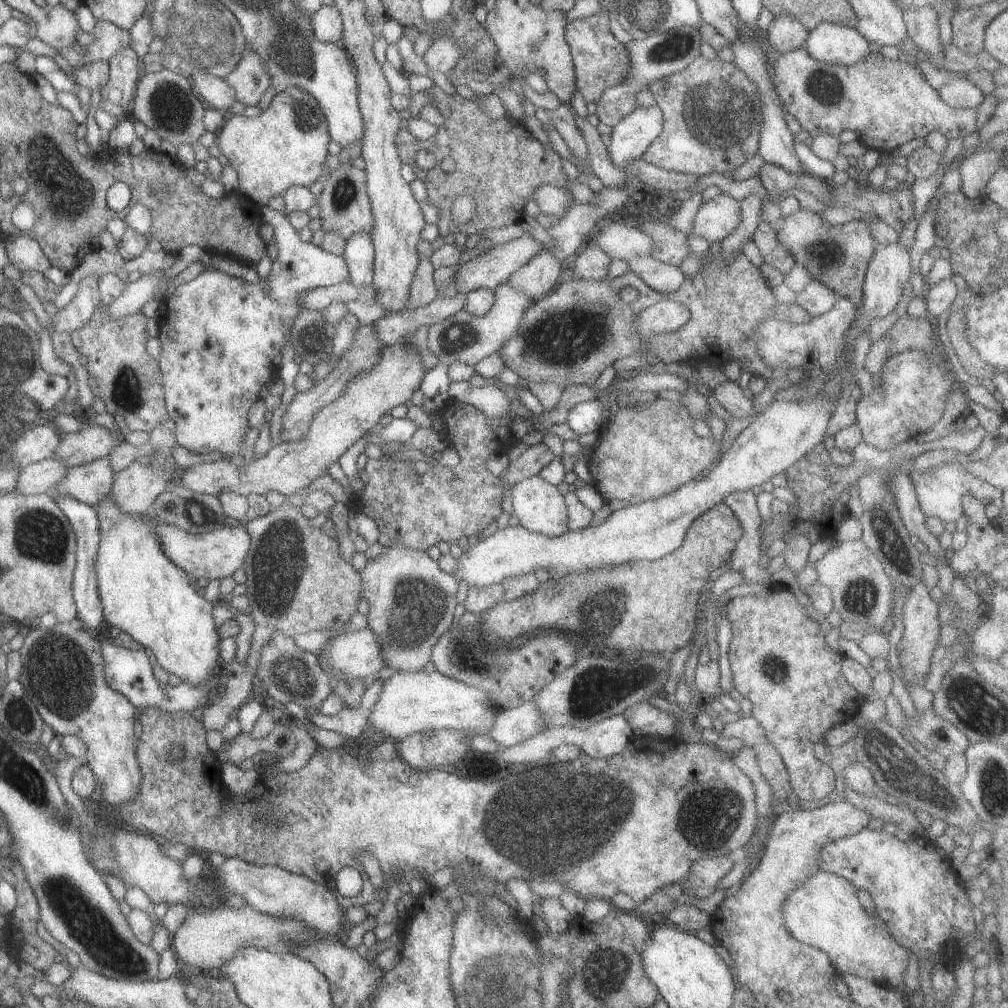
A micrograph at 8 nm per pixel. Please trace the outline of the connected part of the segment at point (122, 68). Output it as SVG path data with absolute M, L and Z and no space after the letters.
M125 46L117 49L106 64L108 79L99 90L101 101L98 108L119 119L124 118L131 108L136 81L142 74L139 59L129 46Z

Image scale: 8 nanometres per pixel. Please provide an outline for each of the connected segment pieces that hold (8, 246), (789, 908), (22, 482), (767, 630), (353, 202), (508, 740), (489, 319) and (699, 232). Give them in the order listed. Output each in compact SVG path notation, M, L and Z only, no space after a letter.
M27 236L4 238L5 251L9 263L19 271L34 271L43 273L51 265L42 254L40 247Z
M818 870L797 886L782 903L781 919L785 931L803 945L821 950L839 976L850 975L878 983L889 988L902 989L902 973L910 952L892 940L879 917L866 914L859 905L857 890L846 880Z
M52 457L42 459L19 470L13 491L19 495L48 493L68 470L65 463Z
M769 590L769 594L761 596L737 596L733 600L729 600L725 605L725 615L730 625L730 642L728 643L728 652L726 658L730 667L731 685L744 699L751 703L751 717L758 723L763 730L765 739L771 747L777 751L779 757L783 761L785 769L789 774L789 787L793 789L792 794L801 801L817 801L824 800L835 788L836 778L829 766L821 763L816 755L816 746L823 742L823 737L827 731L837 724L843 724L851 718L851 713L855 713L855 696L857 692L849 687L849 684L842 678L840 674L840 661L842 654L834 652L826 646L824 642L824 631L821 631L818 622L806 615L804 608L796 600L795 596L788 590Z
M340 164L322 179L322 183L321 195L315 198L319 206L318 218L321 219L321 229L338 233L344 240L358 231L370 234L373 220L364 188L364 172L350 164Z
M531 701L497 712L493 728L489 730L489 738L501 744L501 748L511 747L523 742L532 735L537 735L542 726L542 713Z
M504 283L492 290L494 302L491 309L481 317L475 317L463 310L429 325L427 330L427 348L436 358L438 363L451 365L461 363L475 365L482 358L495 353L505 340L516 332L519 327L520 317L533 302L523 294L511 291Z
M721 192L699 205L690 233L709 243L720 242L739 225L740 219L740 201Z

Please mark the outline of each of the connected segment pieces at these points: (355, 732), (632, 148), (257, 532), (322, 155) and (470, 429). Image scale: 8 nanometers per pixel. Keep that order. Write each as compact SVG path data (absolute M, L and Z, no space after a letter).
M381 678L371 680L372 683L367 684L359 705L355 709L344 707L338 714L327 717L315 711L315 716L311 716L311 723L319 729L340 733L349 739L359 739L366 728L369 714L381 692L384 680Z
M653 104L637 106L623 116L612 128L611 141L606 150L614 166L622 169L627 162L641 157L641 154L657 138L663 126L663 112Z
M284 502L276 508L271 507L264 516L255 518L243 524L250 537L247 555L242 568L246 580L244 586L245 597L248 600L248 612L255 624L255 630L249 642L249 653L245 660L237 662L235 659L220 664L219 674L225 684L219 698L213 698L197 712L198 718L205 731L222 732L228 720L253 694L252 682L256 676L260 660L260 649L267 644L274 635L284 635L292 638L314 629L333 629L343 625L354 613L356 604L360 600L359 574L352 566L338 555L338 543L330 533L322 532L320 528L312 528L309 519L301 514L296 507Z
M294 87L276 93L270 104L256 118L248 118L244 115L231 116L216 133L215 138L219 152L227 158L229 165L236 171L238 184L235 192L259 206L266 205L270 198L281 195L287 188L292 186L308 188L312 183L320 180L322 166L328 155L326 149L329 141L326 119L319 106L311 96Z
M473 373L467 381L472 388L482 388L487 386L495 386L502 390L503 395L509 402L508 412L503 417L497 415L485 417L481 412L477 411L473 406L461 403L457 400L447 399L451 402L451 406L447 406L447 410L451 408L453 414L443 412L445 422L451 422L451 439L450 446L459 448L459 456L461 460L451 467L443 467L438 463L429 466L423 474L415 474L412 470L412 461L393 461L382 457L378 460L367 459L362 474L364 488L361 497L353 501L353 505L362 509L362 513L369 516L377 526L378 538L377 543L381 546L391 547L398 545L417 551L427 551L432 545L452 545L461 538L461 536L470 537L477 535L482 529L485 529L492 521L495 521L502 512L500 508L500 496L502 494L502 486L499 478L493 476L485 467L485 462L492 451L506 451L512 443L507 426L514 417L529 417L535 419L536 415L530 413L519 402L515 394L515 387L502 386L495 377L481 378L477 373Z

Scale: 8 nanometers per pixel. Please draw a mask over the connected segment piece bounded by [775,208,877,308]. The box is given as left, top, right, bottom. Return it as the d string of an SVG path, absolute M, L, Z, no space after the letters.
M800 208L793 215L780 218L778 224L779 226L775 229L777 241L794 257L796 263L800 263L807 268L811 279L833 290L838 297L847 298L858 308L862 302L864 273L877 244L871 238L872 234L865 223L862 220L854 219L841 225L831 225L823 221L818 214Z

